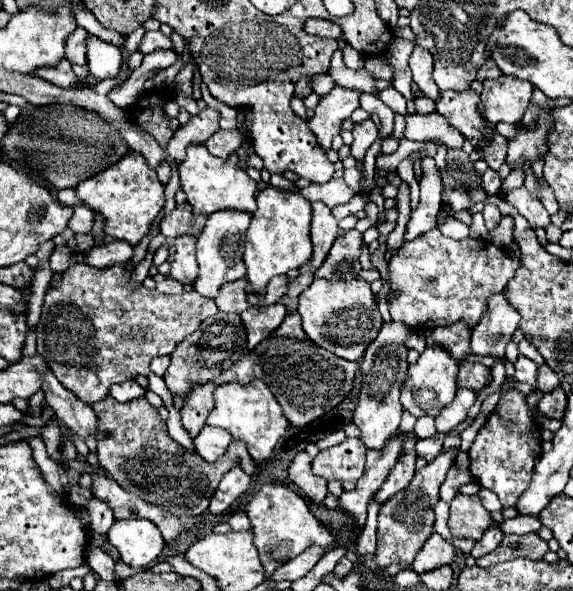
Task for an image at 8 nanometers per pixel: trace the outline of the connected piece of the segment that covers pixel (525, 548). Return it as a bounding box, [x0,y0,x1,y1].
[477,534,549,568]

